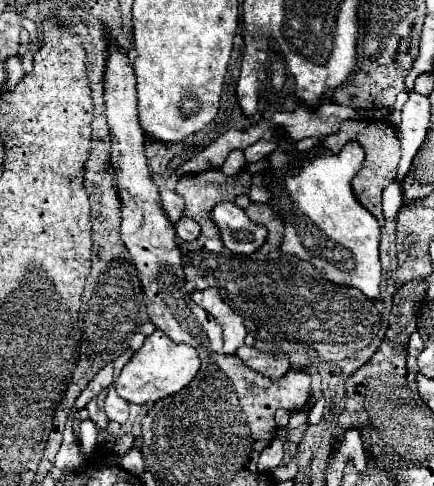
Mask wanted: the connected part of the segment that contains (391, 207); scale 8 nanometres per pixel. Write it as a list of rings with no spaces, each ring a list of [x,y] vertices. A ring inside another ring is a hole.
[[[397,183],[387,185],[387,189],[383,191],[383,215],[385,215],[385,221],[387,221],[387,223],[397,217],[401,205],[403,205],[401,185],[397,185]]]

